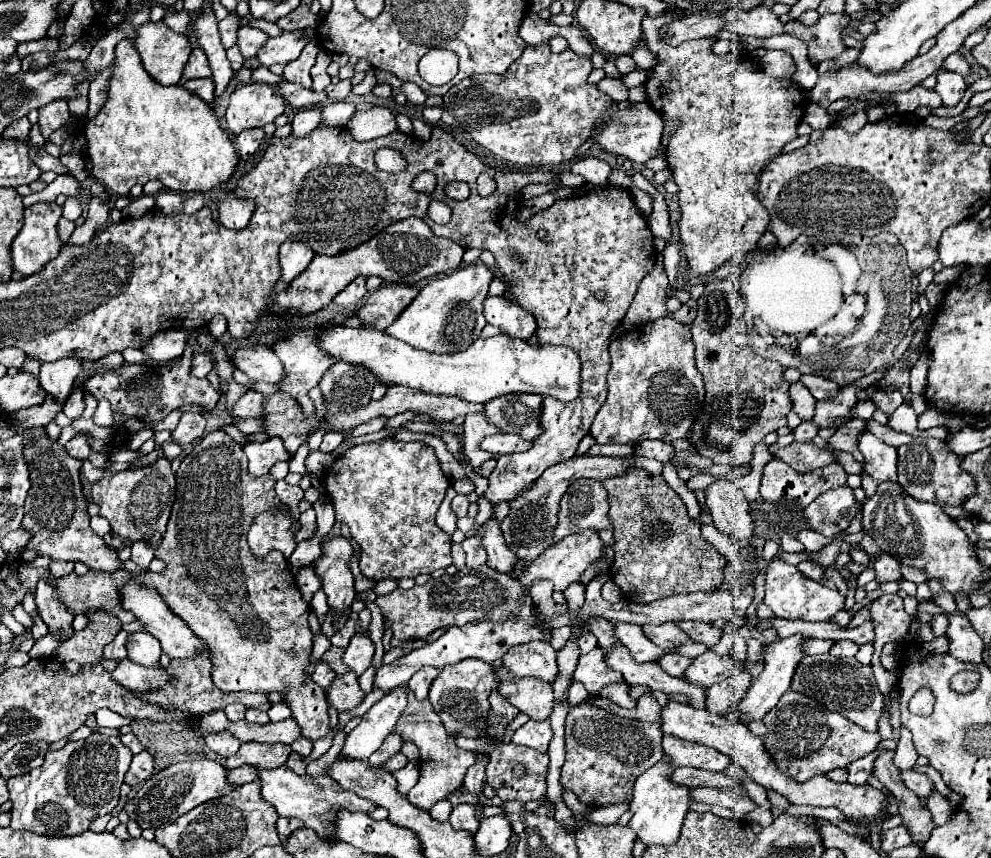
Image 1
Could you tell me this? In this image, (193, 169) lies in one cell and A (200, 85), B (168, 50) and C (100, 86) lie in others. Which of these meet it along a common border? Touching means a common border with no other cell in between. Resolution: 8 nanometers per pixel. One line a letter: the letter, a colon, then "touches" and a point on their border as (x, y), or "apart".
A: touches (196, 94)
B: touches (148, 72)
C: touches (106, 93)

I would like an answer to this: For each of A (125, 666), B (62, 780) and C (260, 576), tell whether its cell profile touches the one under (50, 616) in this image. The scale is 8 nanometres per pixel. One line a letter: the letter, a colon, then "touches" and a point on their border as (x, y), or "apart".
A: apart
B: apart
C: touches (62, 599)

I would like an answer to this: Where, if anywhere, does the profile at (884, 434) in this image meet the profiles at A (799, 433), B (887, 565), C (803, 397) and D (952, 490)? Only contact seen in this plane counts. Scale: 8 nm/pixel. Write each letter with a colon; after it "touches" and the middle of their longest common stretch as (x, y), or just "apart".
A: apart
B: apart
C: apart
D: touches (906, 443)

